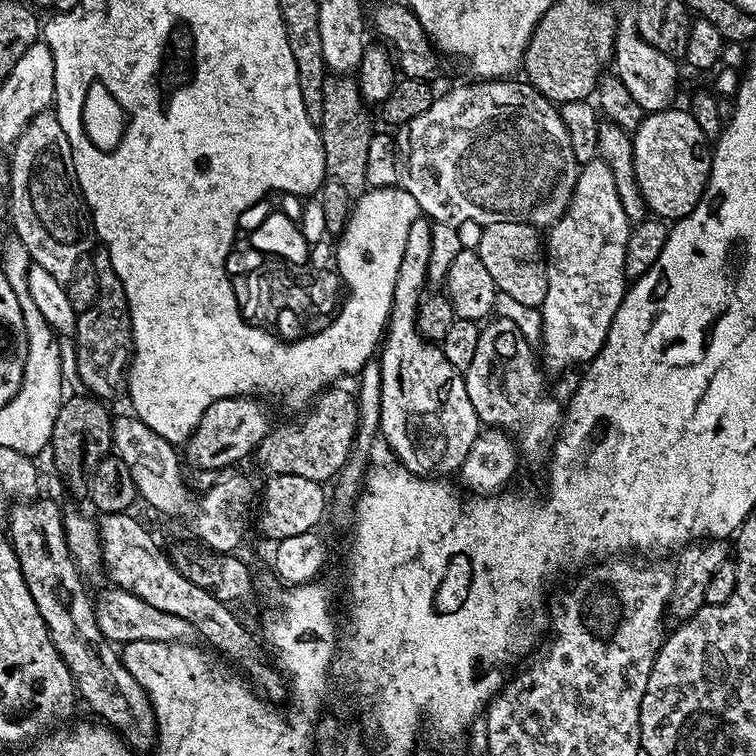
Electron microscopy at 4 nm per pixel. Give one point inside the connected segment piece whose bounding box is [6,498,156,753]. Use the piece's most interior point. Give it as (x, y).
(36, 528)

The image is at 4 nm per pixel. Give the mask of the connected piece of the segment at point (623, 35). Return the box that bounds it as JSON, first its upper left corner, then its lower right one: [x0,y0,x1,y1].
[614,11,676,112]

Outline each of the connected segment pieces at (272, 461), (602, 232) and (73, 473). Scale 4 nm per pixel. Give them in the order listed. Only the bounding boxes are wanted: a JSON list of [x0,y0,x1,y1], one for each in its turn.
[[256,386,357,484],[539,158,630,368],[50,394,113,496]]

